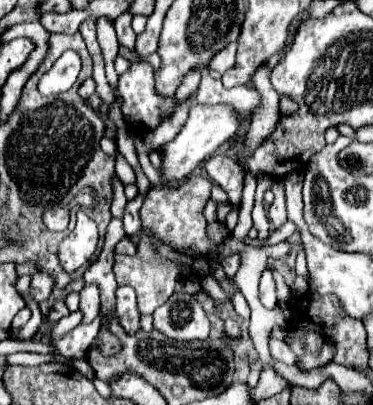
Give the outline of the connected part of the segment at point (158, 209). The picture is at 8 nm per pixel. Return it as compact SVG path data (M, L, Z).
M191 176L189 182L177 190L153 186L141 206L143 230L153 230L165 244L173 244L179 252L187 256L209 256L215 244L211 244L205 234L207 220L203 216L203 206L210 199L212 186L210 180L201 176Z

